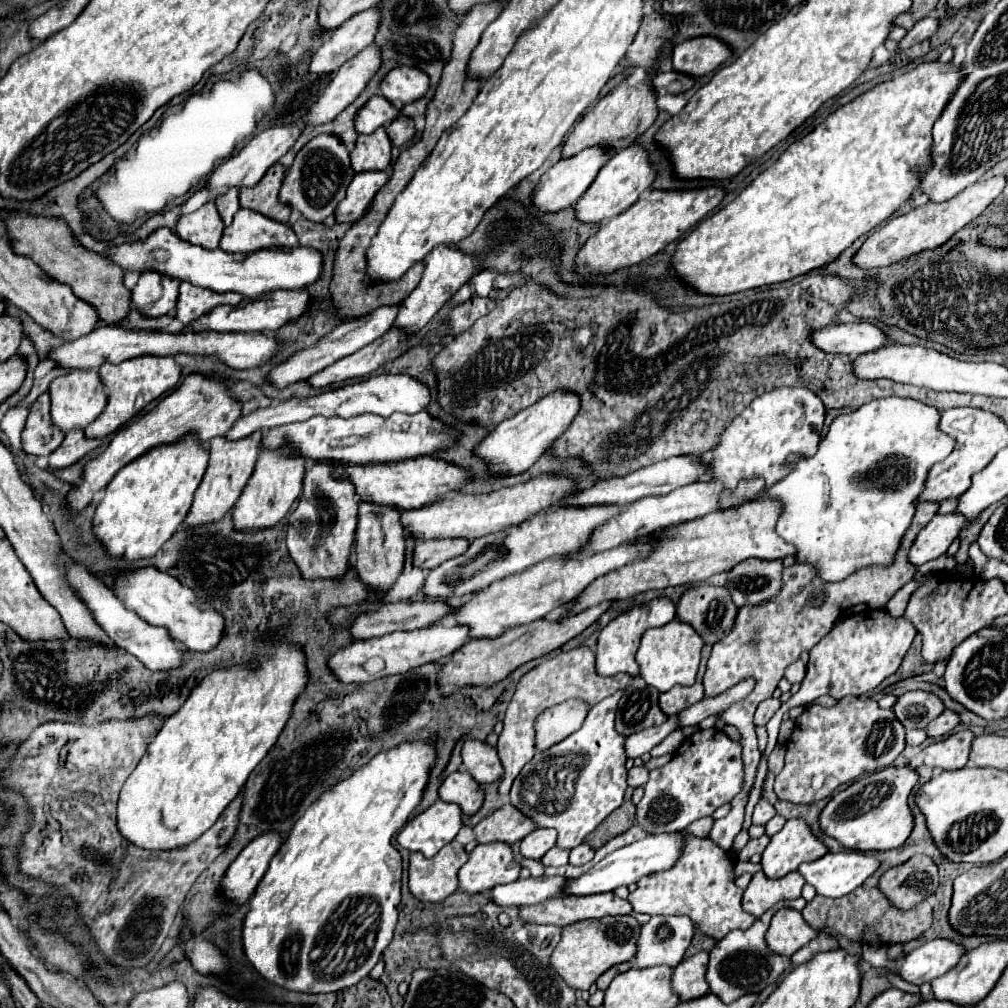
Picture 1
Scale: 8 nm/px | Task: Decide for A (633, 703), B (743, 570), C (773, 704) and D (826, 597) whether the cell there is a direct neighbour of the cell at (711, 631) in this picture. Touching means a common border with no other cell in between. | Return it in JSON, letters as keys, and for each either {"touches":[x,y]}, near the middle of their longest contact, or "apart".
{"A":"apart","B":{"touches":[730,597]},"C":"apart","D":{"touches":[730,629]}}

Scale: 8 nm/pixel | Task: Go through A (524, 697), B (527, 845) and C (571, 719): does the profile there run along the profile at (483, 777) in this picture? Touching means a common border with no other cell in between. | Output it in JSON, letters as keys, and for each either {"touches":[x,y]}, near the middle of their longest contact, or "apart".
{"A":{"touches":[500,762]},"B":"apart","C":"apart"}

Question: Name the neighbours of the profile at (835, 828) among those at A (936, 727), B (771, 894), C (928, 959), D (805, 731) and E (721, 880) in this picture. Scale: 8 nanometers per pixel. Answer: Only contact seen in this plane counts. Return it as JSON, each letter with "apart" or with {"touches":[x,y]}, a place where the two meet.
{"A":"apart","B":"apart","C":"apart","D":{"touches":[872,772]},"E":"apart"}

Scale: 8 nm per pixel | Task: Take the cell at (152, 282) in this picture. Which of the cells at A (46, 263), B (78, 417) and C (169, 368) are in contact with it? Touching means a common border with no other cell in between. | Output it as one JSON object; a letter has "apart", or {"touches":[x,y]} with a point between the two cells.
{"A":{"touches":[130,298]},"B":"apart","C":"apart"}

